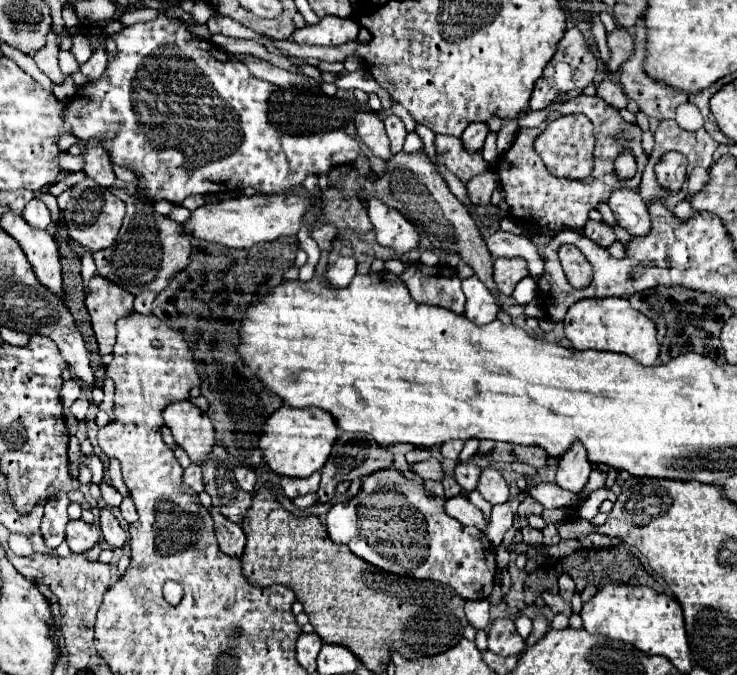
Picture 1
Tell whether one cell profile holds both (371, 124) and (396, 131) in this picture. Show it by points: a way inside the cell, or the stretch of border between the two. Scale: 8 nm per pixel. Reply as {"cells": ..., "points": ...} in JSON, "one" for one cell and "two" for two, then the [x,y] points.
{"cells":"two","points":[[383,118],[386,135],[389,137],[390,140],[392,154]]}

